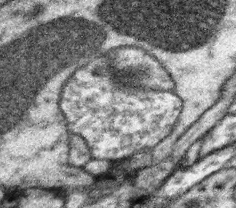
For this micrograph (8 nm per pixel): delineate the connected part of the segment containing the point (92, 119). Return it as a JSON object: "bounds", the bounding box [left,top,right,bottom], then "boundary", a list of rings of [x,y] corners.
{"bounds":[62,55,182,161],"boundary":[[[108,55],[98,57],[90,65],[76,71],[74,79],[66,83],[62,95],[62,115],[66,115],[70,131],[78,133],[92,147],[94,161],[124,161],[138,151],[158,147],[174,127],[182,113],[182,101],[170,91],[142,91],[136,87],[120,87],[102,73]]]}

